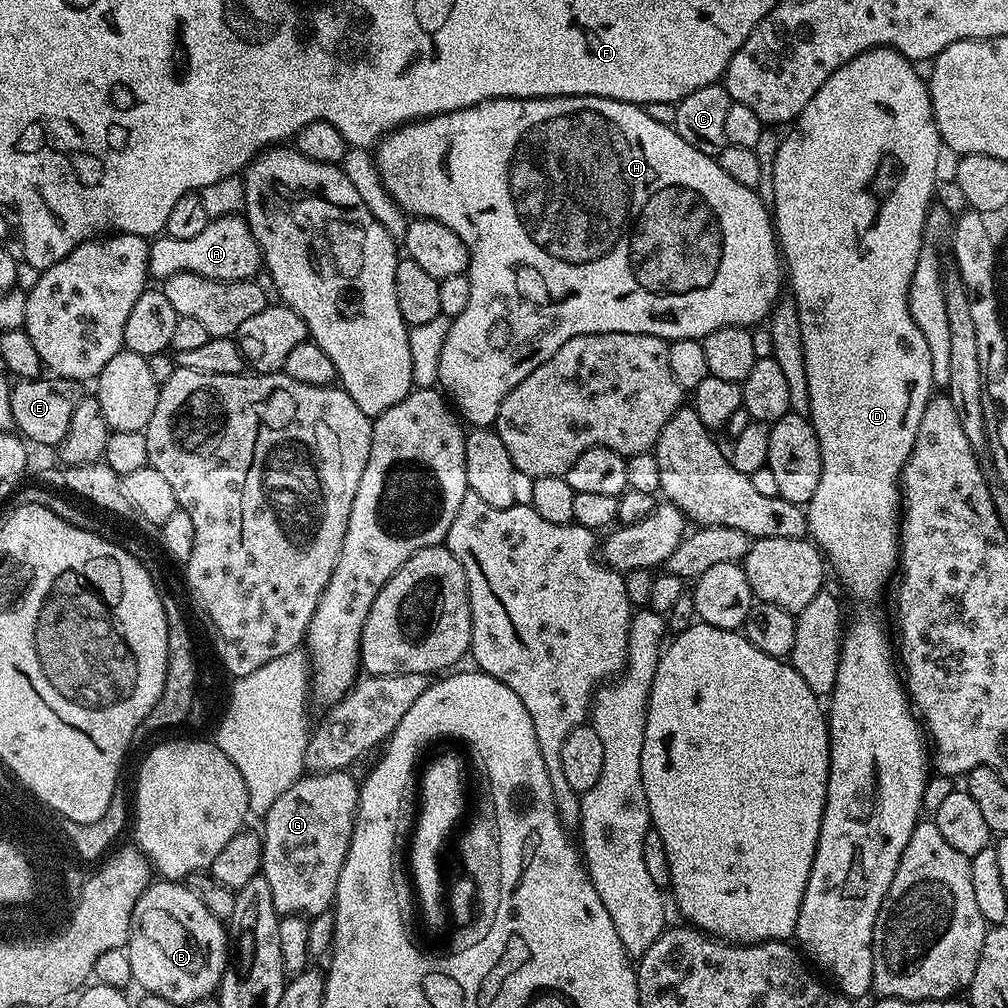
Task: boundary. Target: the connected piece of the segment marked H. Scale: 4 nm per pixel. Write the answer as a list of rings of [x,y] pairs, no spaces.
[[[551,96],[550,98],[530,98],[529,100],[523,100],[522,98],[487,100],[469,108],[454,110],[453,112],[438,114],[437,116],[427,116],[424,120],[413,120],[410,124],[403,124],[401,128],[395,128],[393,132],[388,133],[383,140],[375,145],[374,157],[378,166],[378,174],[398,207],[409,217],[419,218],[425,216],[431,220],[442,222],[442,226],[450,226],[450,230],[454,230],[454,234],[458,234],[458,238],[462,238],[462,242],[468,251],[473,291],[472,301],[470,306],[466,306],[466,310],[462,310],[462,314],[454,317],[448,325],[446,342],[442,342],[442,354],[438,362],[438,384],[442,389],[443,395],[451,401],[455,411],[462,417],[463,423],[472,428],[486,428],[495,425],[496,415],[506,398],[506,394],[510,394],[510,390],[514,390],[514,386],[518,386],[518,382],[522,382],[522,378],[530,378],[530,374],[534,374],[534,370],[538,370],[538,366],[542,366],[542,362],[546,362],[551,356],[558,354],[558,350],[562,346],[566,346],[566,342],[570,342],[570,338],[581,336],[582,334],[621,332],[622,334],[650,334],[669,342],[681,340],[682,338],[703,341],[705,336],[727,324],[751,329],[753,327],[752,324],[758,323],[759,320],[767,321],[772,307],[781,295],[782,253],[778,247],[773,213],[766,207],[765,201],[760,199],[759,191],[755,188],[739,185],[738,182],[730,178],[730,175],[726,174],[725,170],[722,170],[717,157],[707,156],[698,150],[694,150],[694,146],[690,146],[690,142],[686,142],[686,138],[682,138],[673,125],[654,122],[654,118],[650,118],[647,107],[639,104],[627,104],[621,100],[611,100],[601,96]]]

